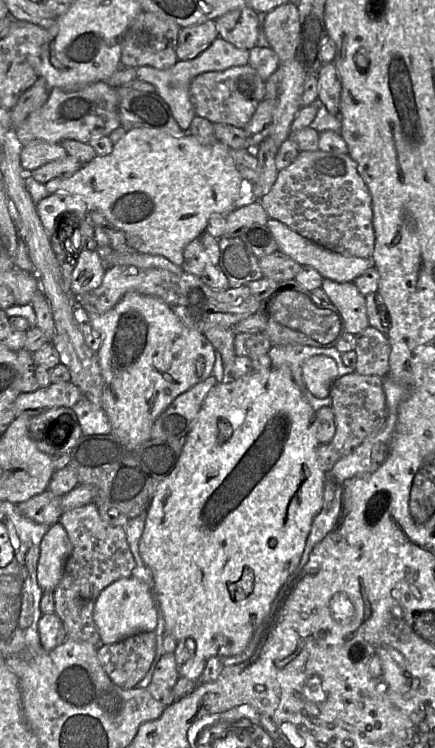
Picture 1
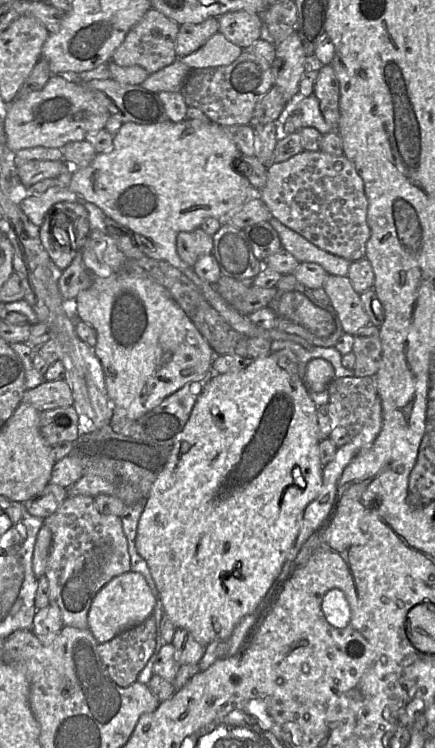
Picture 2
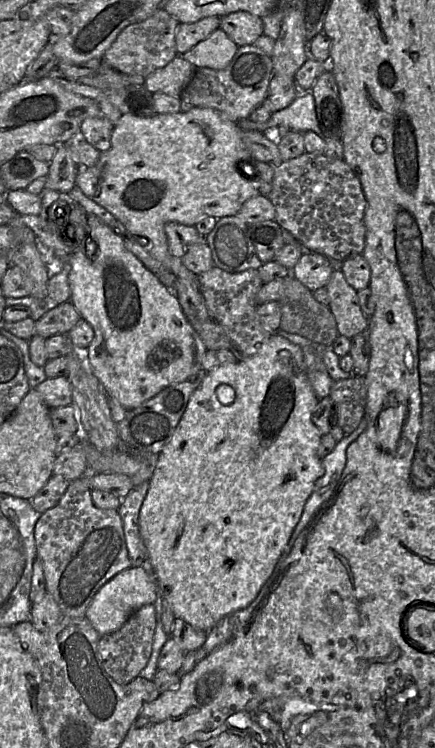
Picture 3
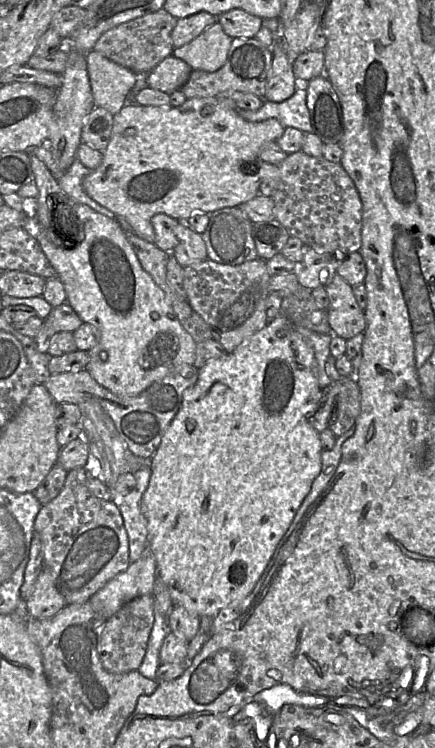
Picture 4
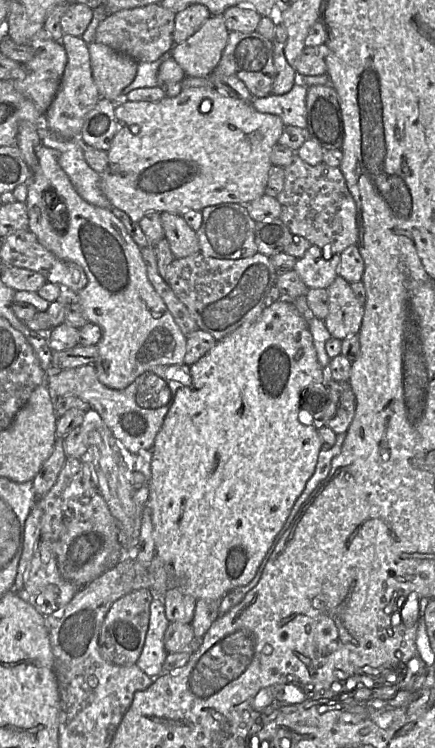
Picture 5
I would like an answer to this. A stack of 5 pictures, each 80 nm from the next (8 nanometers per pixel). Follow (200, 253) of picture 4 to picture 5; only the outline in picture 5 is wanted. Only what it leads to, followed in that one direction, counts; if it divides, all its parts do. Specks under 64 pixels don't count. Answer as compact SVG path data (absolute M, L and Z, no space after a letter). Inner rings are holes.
M160 212L160 218L171 251L176 259L200 252L199 241L183 217L170 212Z

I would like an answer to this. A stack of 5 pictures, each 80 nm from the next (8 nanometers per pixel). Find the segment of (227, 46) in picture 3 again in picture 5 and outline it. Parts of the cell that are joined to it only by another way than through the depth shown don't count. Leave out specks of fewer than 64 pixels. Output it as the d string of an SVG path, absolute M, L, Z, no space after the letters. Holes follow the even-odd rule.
M211 15L193 35L175 44L170 56L186 76L207 77L219 64L228 36L229 30L222 15Z

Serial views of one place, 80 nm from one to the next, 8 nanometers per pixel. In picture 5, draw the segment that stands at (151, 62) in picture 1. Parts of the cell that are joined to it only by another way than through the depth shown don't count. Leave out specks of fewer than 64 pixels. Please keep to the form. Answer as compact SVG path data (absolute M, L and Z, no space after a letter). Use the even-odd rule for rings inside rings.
M148 4L132 9L117 11L108 16L97 28L95 40L123 53L138 63L154 62L170 53L173 48L173 32L176 13L160 4Z

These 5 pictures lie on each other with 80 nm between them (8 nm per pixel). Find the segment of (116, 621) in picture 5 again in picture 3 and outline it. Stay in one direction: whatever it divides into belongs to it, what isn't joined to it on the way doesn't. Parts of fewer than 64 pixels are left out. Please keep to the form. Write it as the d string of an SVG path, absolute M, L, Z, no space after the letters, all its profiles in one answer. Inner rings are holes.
M147 604L136 610L117 631L100 636L98 652L104 671L118 684L127 684L140 676L152 651L156 628L156 611L153 604Z

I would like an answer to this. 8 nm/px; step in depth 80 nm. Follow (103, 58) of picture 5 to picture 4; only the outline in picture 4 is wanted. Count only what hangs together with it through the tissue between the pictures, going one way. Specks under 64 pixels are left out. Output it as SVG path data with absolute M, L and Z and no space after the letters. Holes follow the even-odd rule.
M92 49L86 54L87 69L96 107L117 114L129 101L137 74Z

